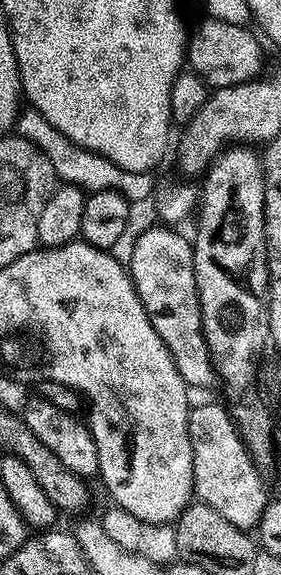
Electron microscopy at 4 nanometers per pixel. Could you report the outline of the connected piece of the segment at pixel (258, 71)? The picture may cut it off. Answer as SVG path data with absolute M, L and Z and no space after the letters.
M212 19L192 30L187 41L187 65L196 73L206 86L213 89L226 89L232 85L241 85L262 76L261 45L257 42L258 34L244 25L232 25Z

